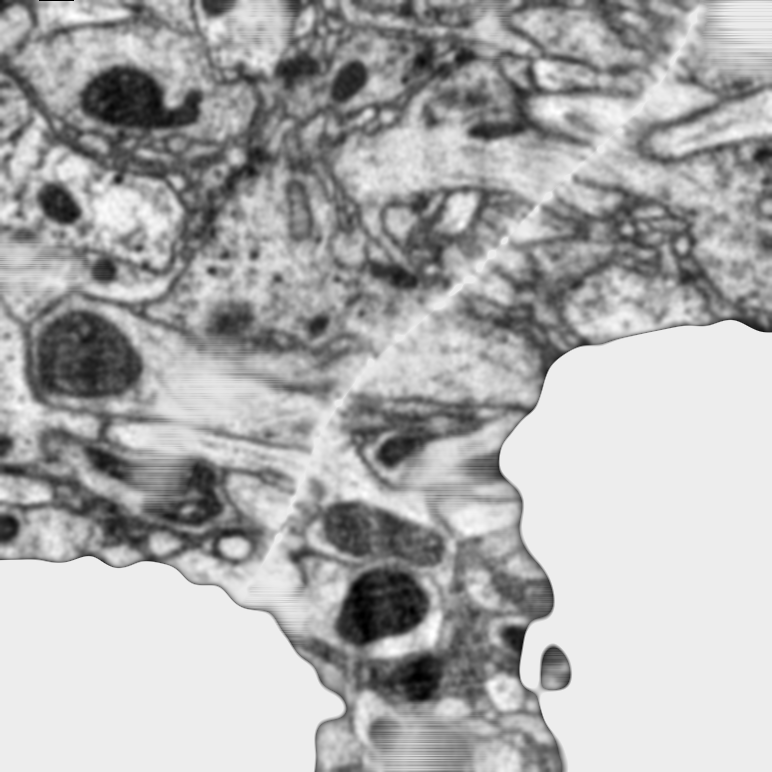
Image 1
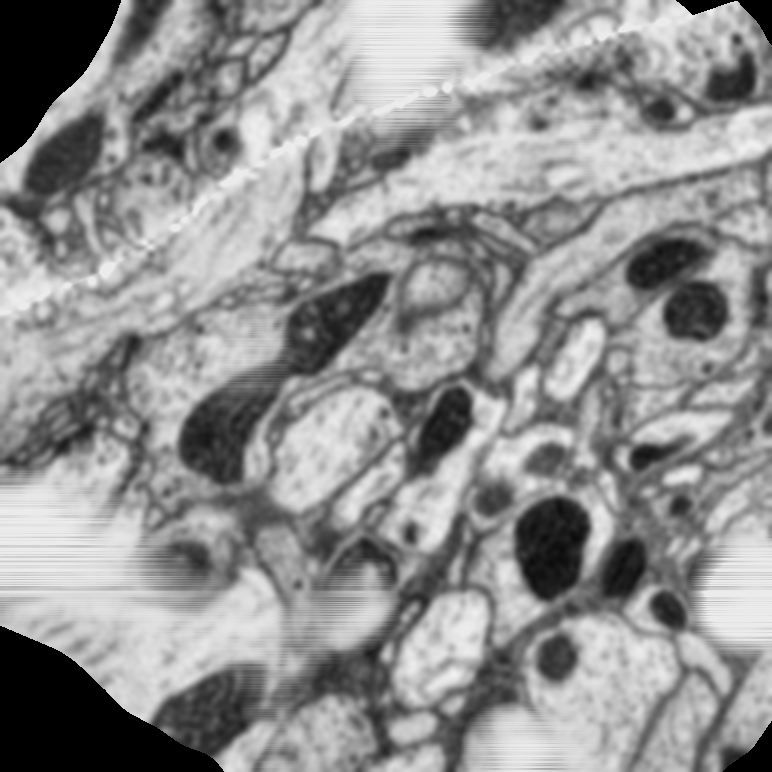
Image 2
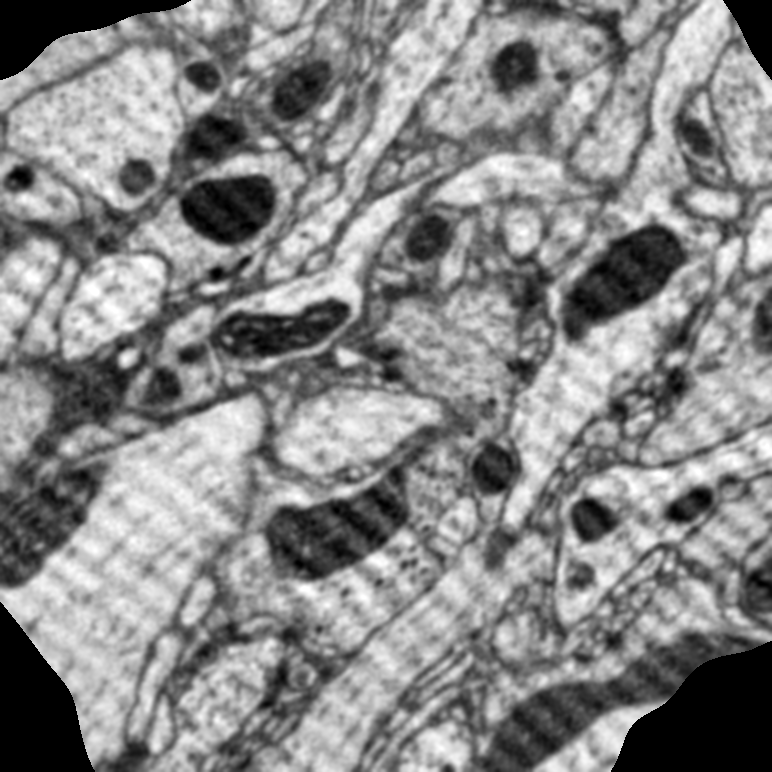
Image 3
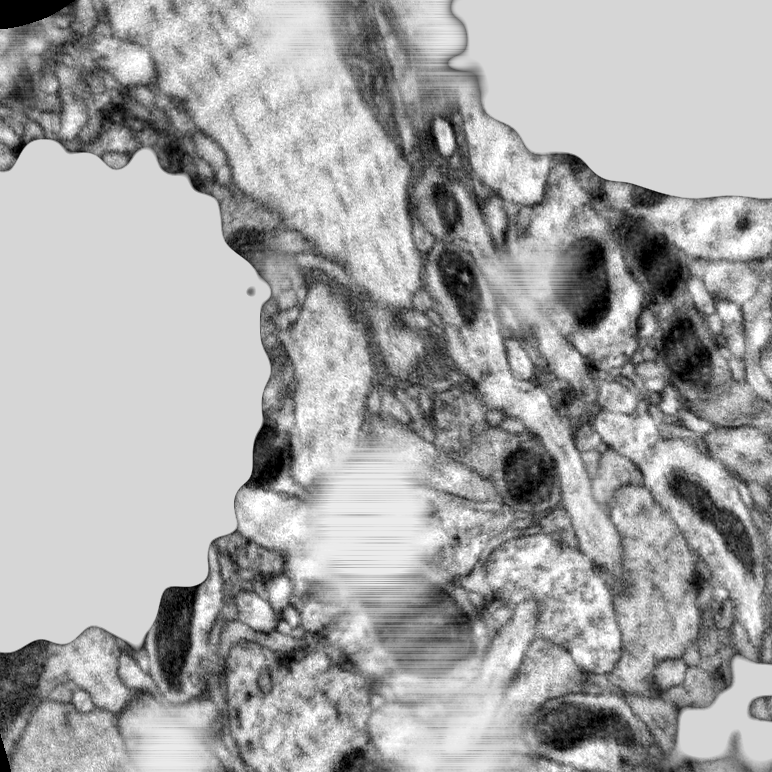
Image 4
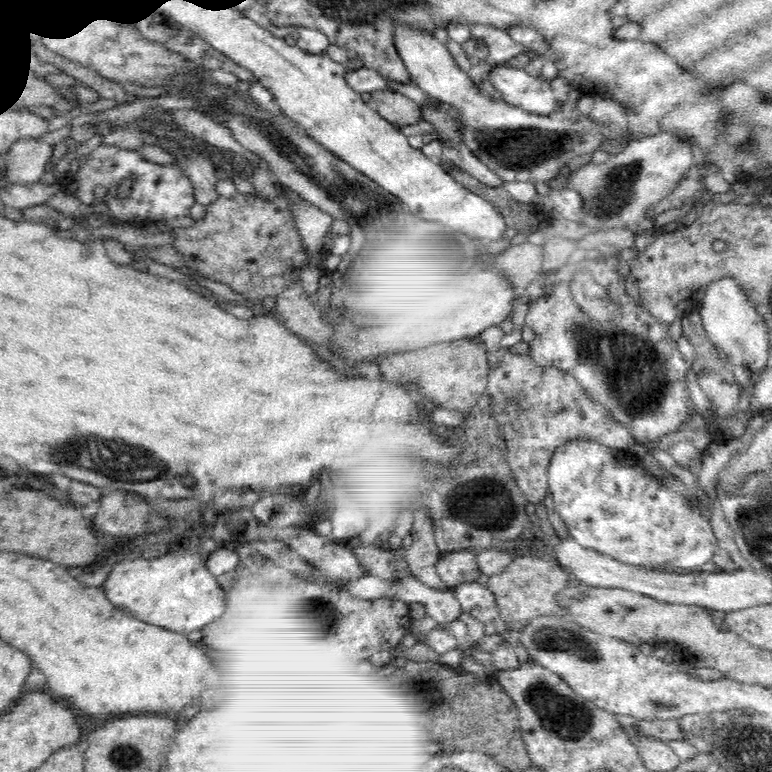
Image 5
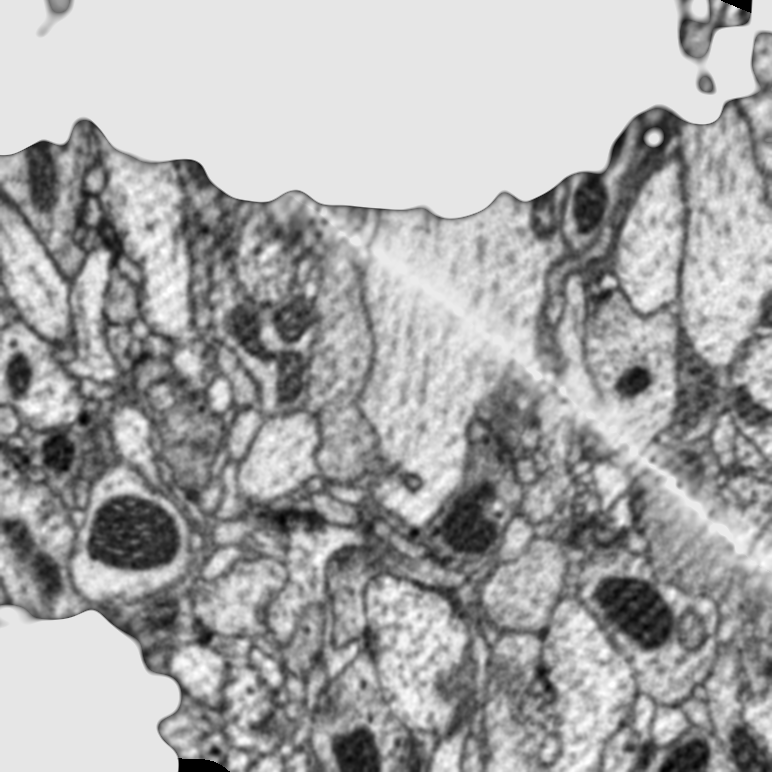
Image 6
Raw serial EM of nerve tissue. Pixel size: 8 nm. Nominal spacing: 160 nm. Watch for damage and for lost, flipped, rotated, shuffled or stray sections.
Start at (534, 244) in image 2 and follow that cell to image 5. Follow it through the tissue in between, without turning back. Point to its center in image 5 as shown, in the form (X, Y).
(615, 507)

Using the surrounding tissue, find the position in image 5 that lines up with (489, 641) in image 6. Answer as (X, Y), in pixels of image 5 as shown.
(598, 587)

